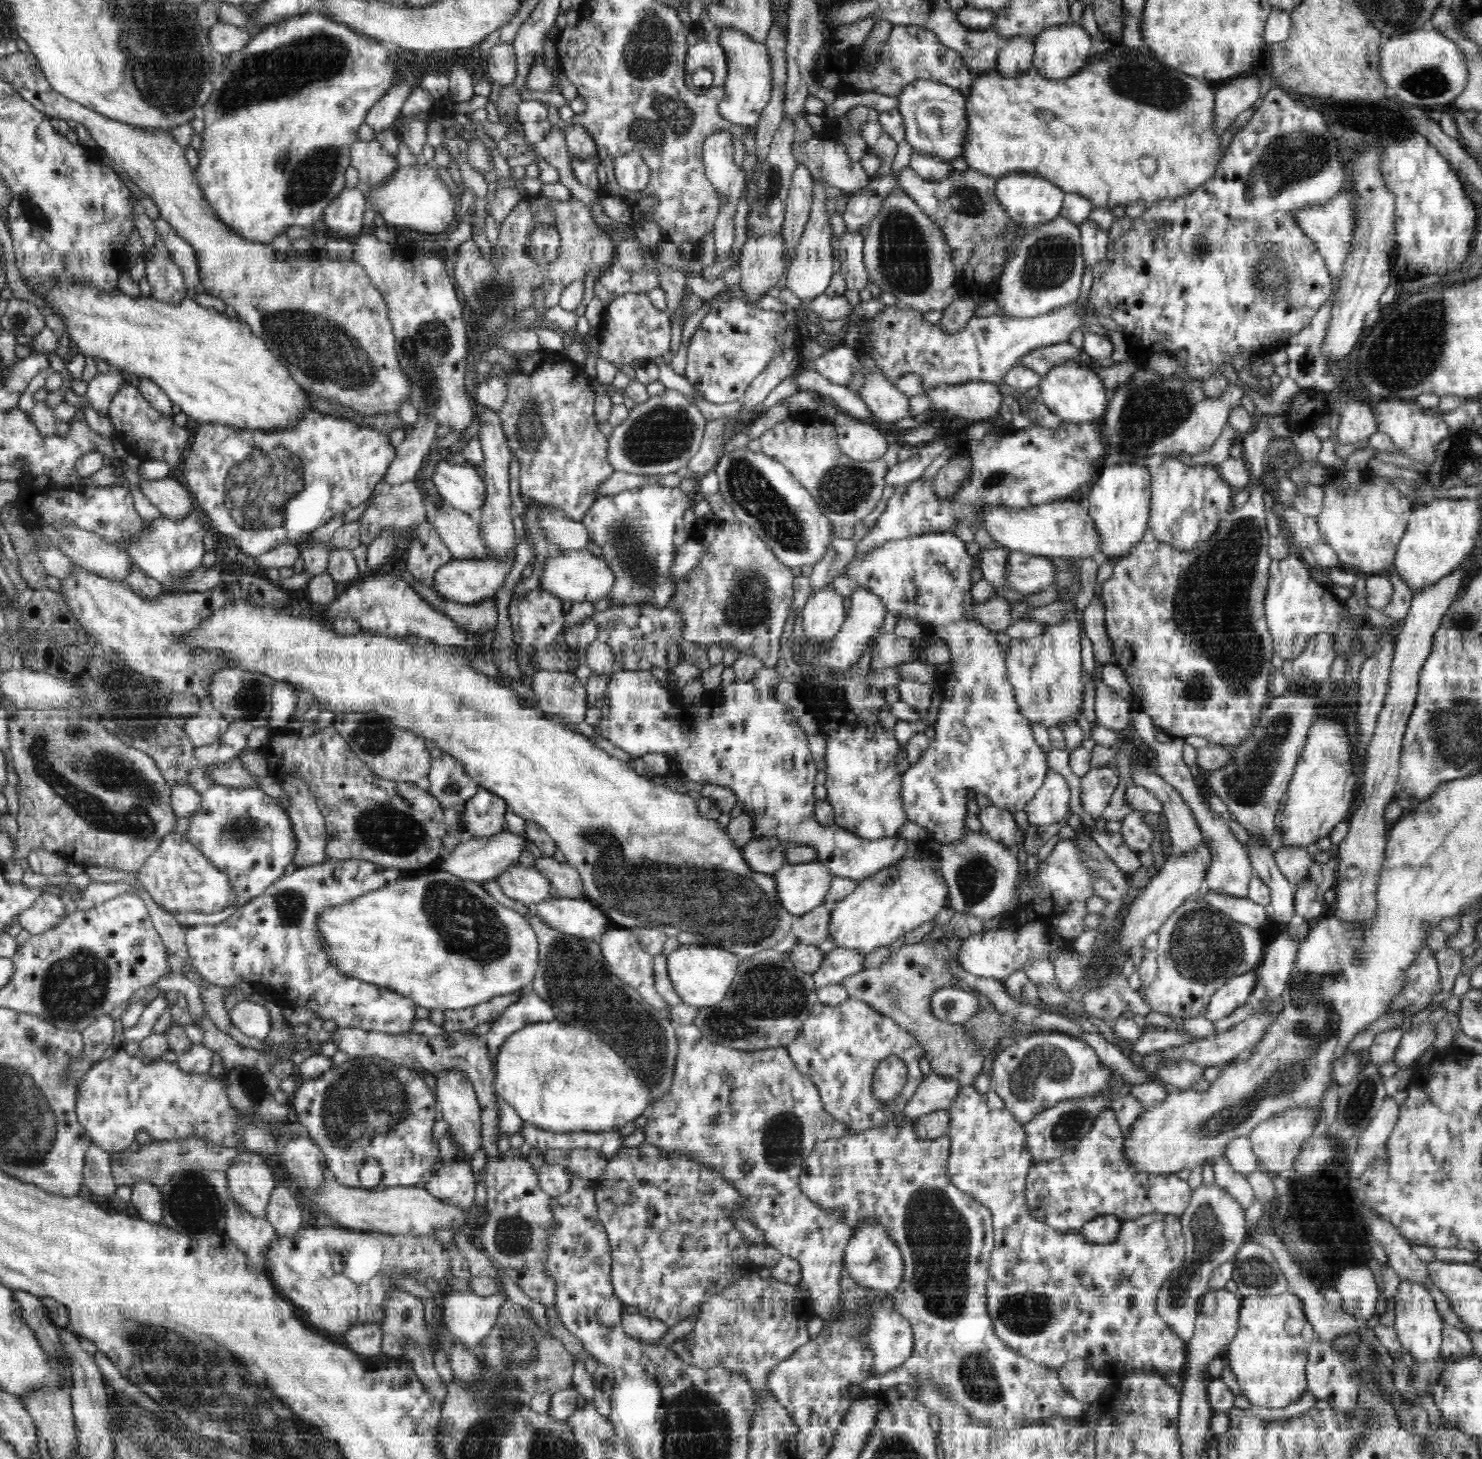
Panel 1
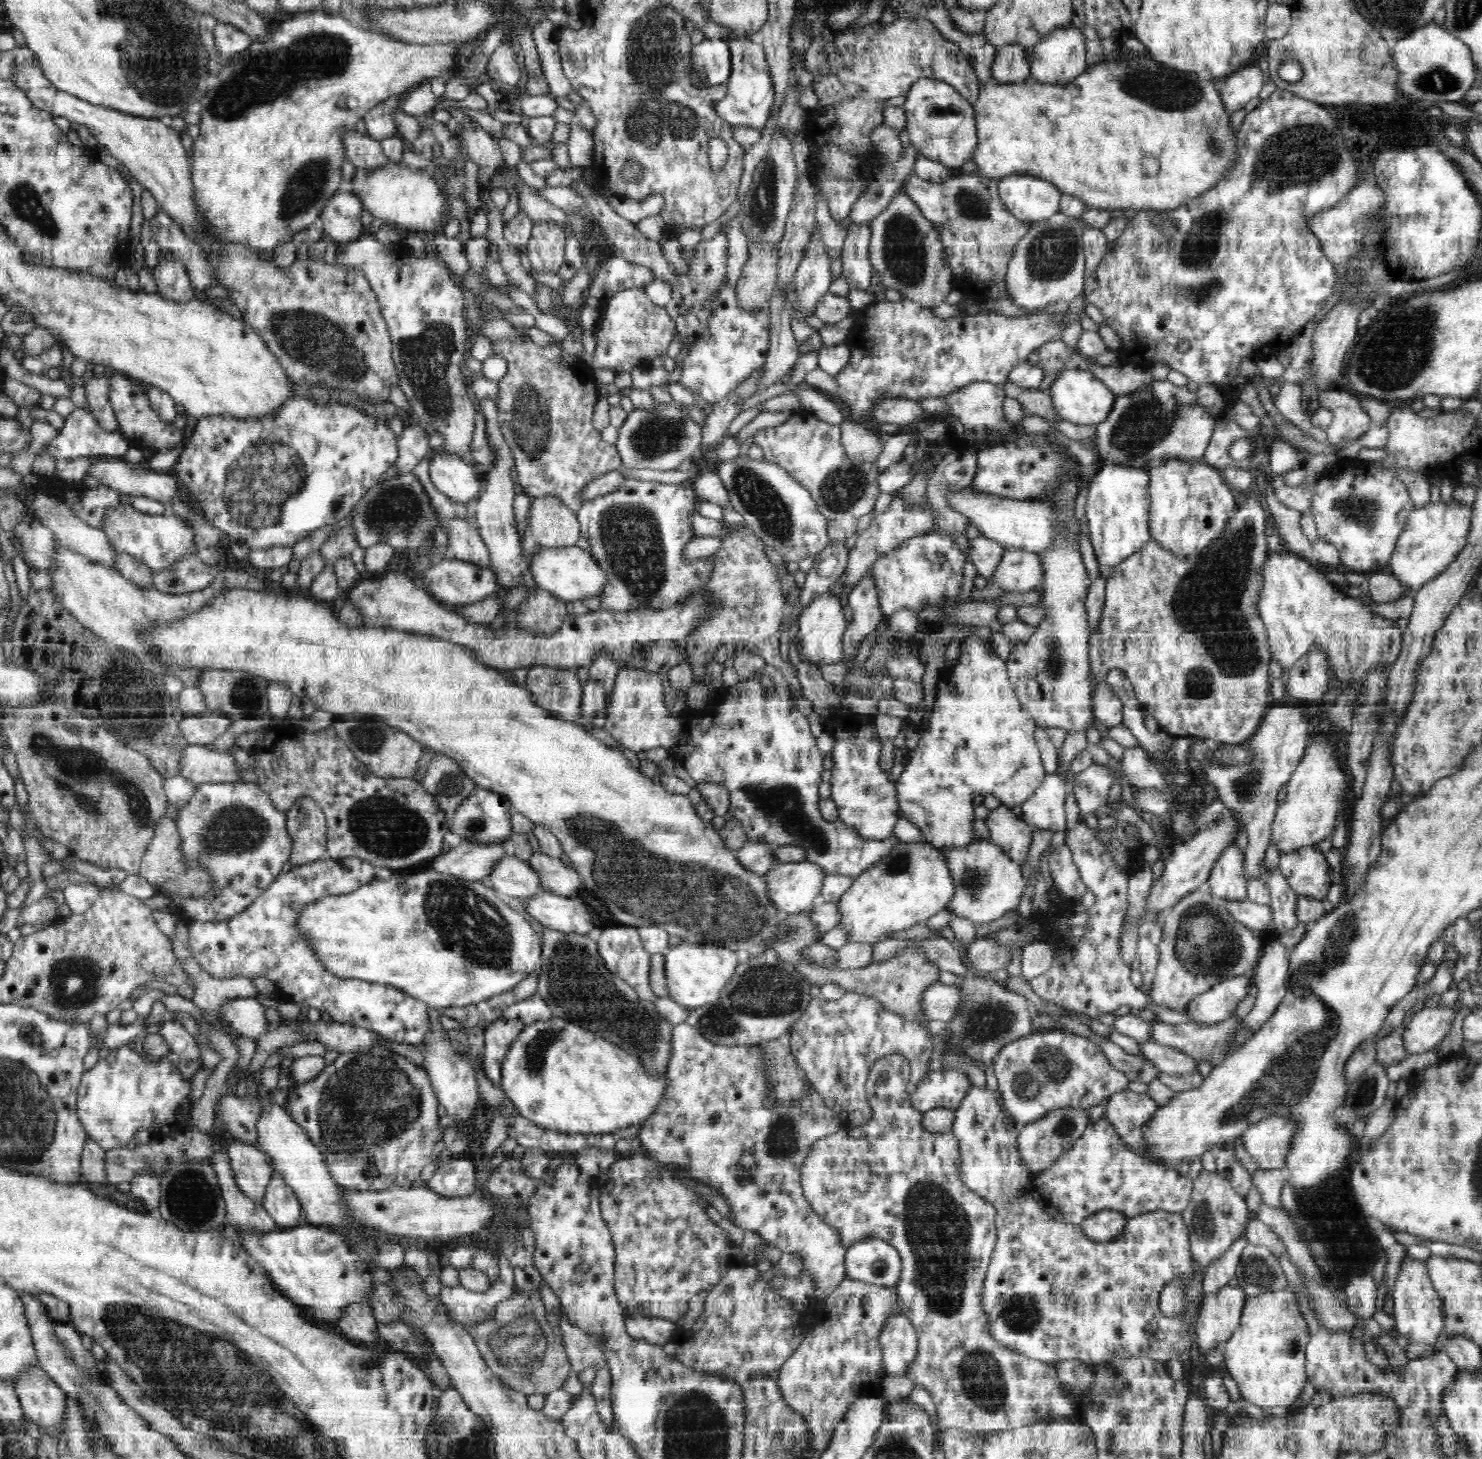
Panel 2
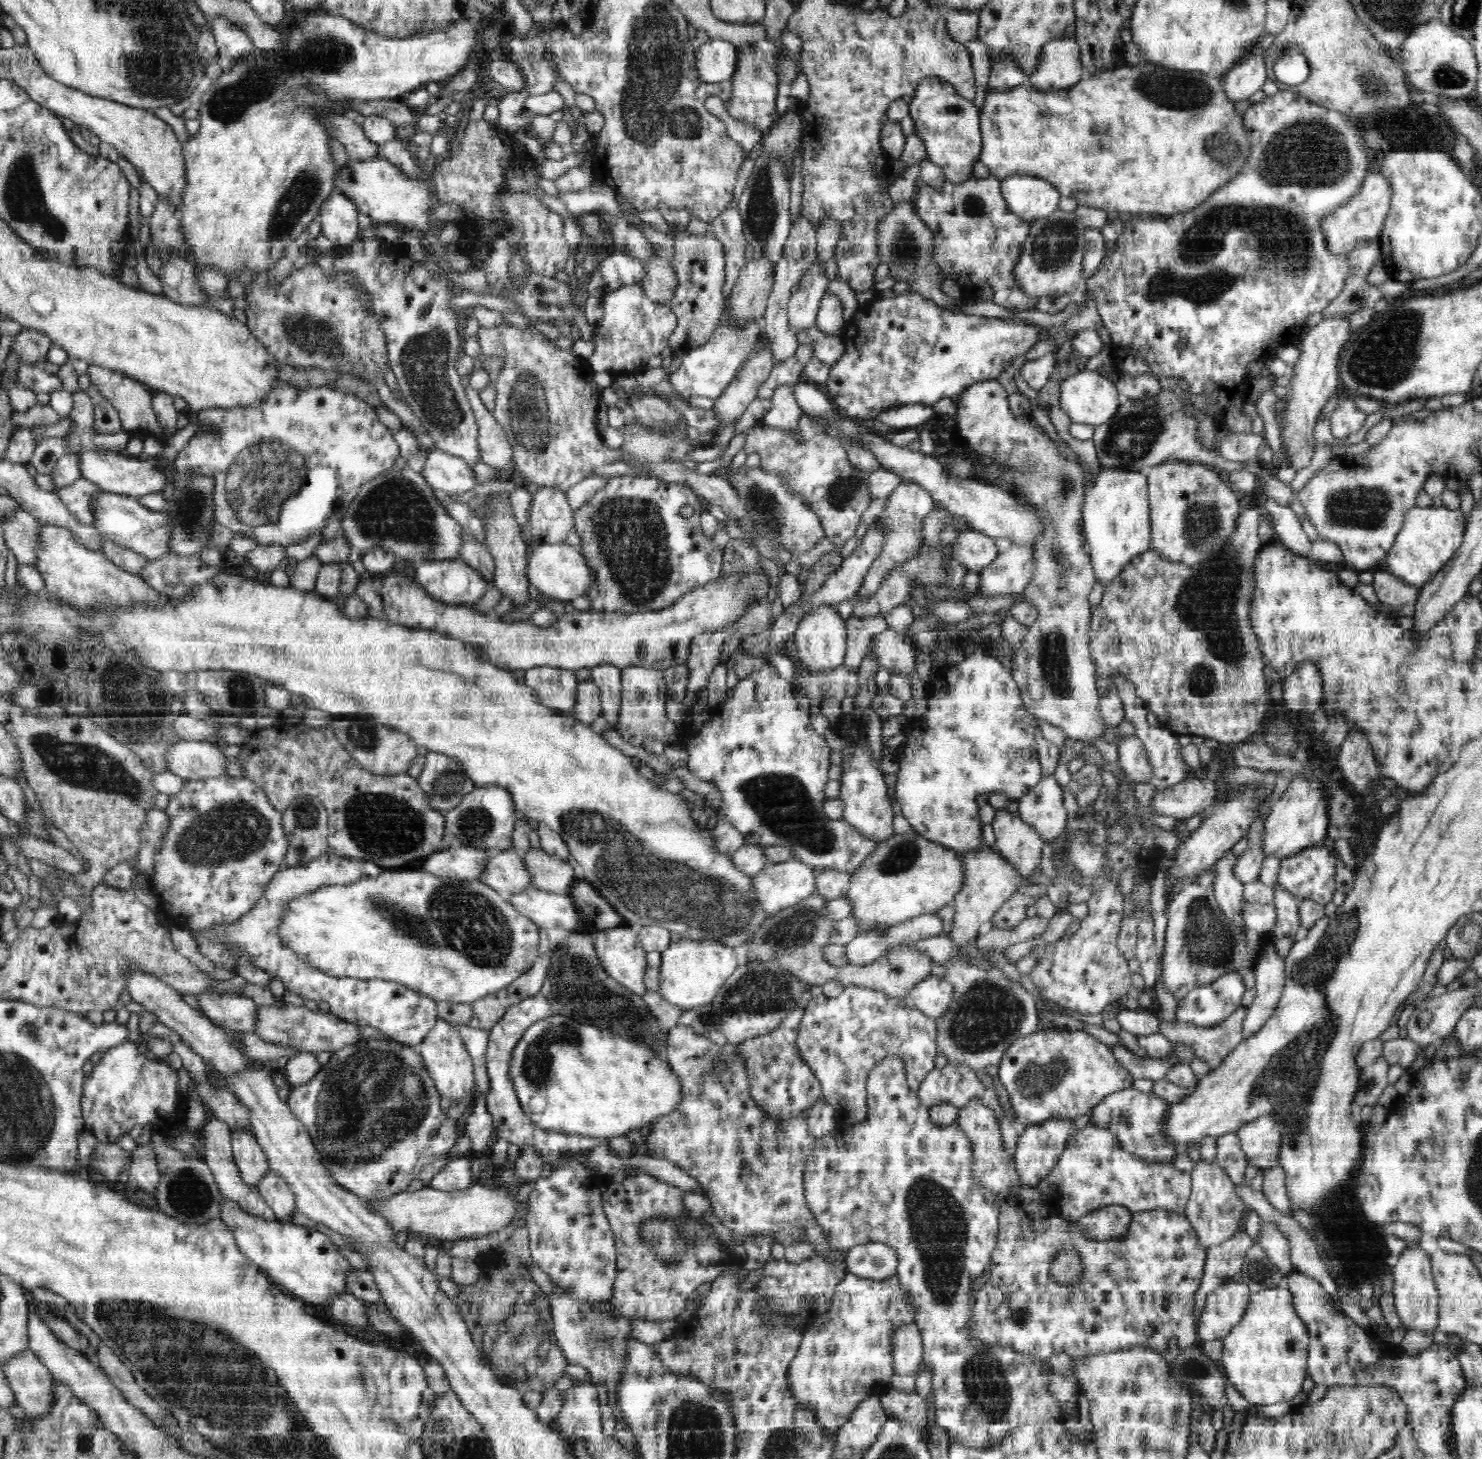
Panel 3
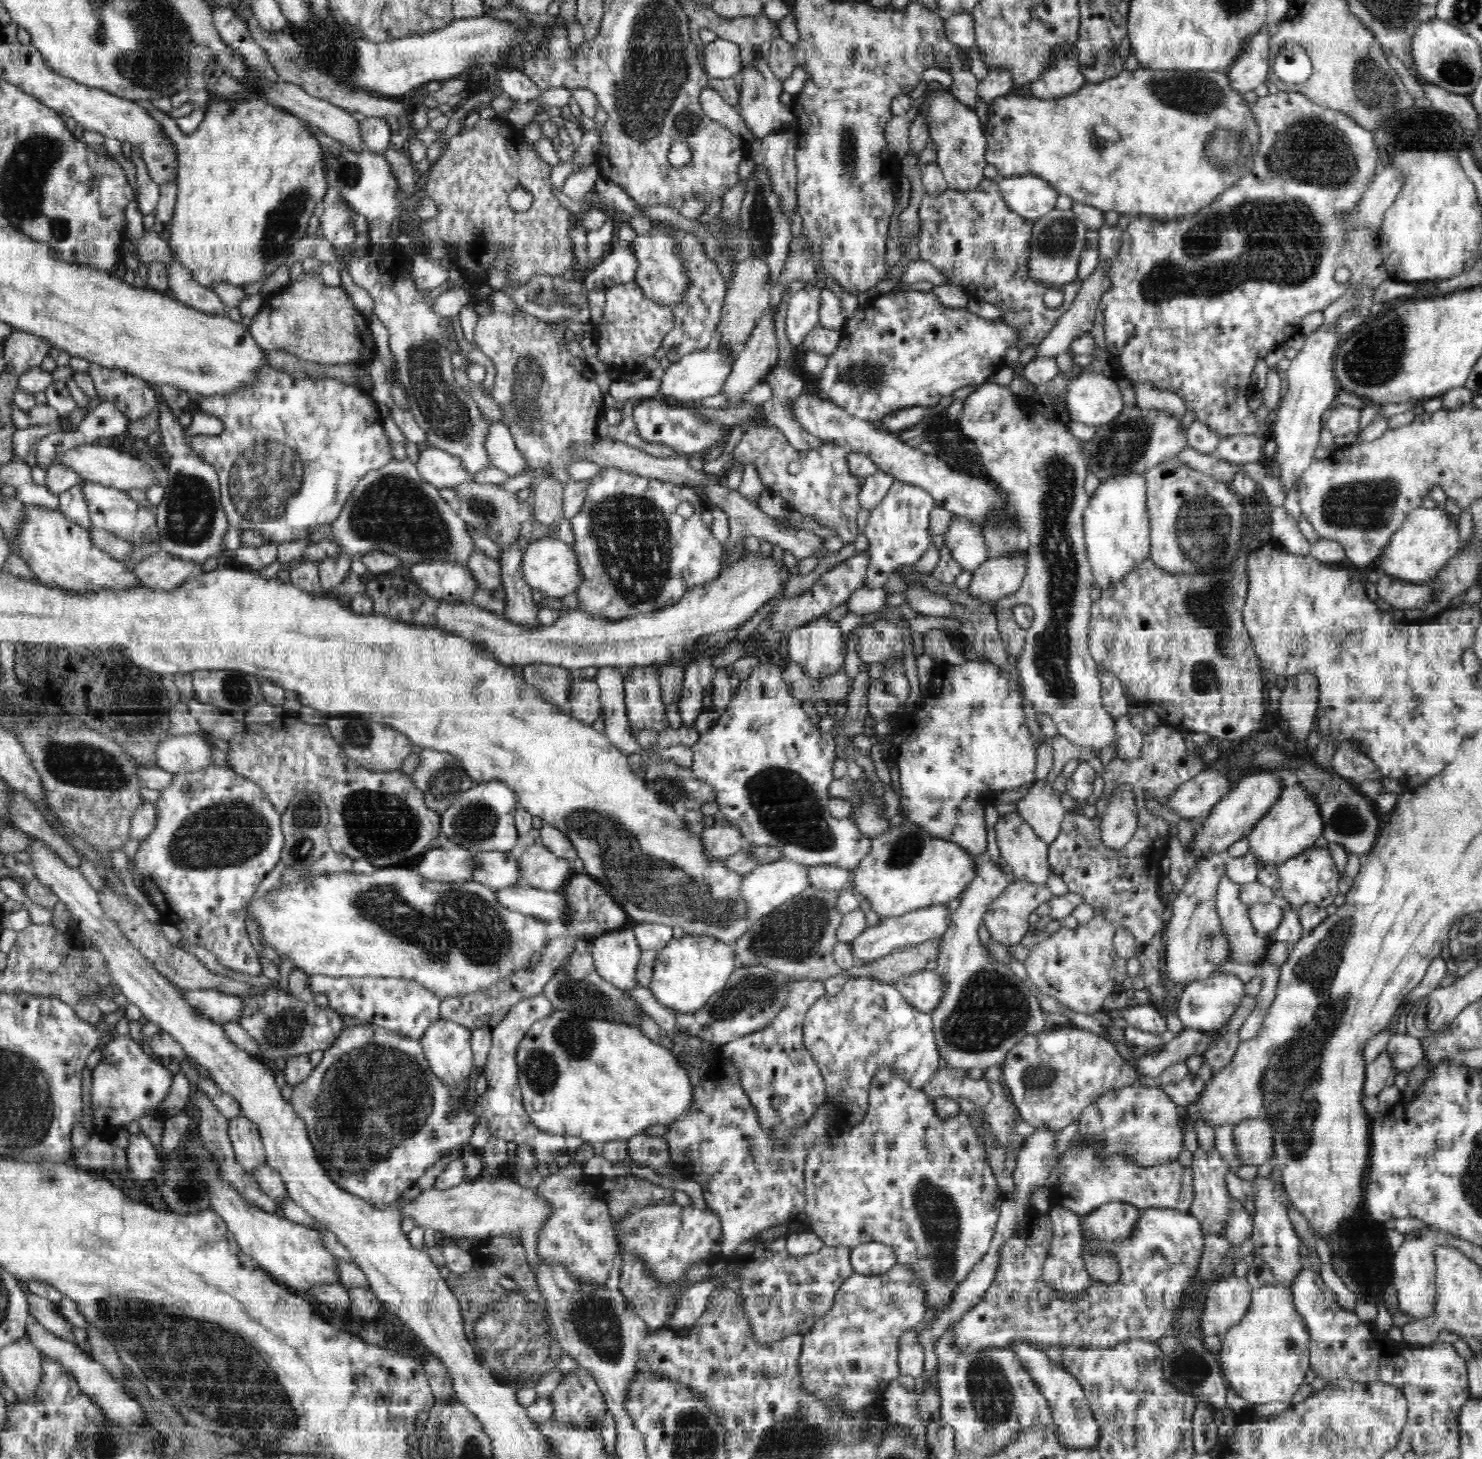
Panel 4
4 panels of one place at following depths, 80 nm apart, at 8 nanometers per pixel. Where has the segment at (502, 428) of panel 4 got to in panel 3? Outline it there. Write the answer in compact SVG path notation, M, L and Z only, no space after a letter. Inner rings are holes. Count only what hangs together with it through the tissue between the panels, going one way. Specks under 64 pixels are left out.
M461 376L461 382L465 386L478 425L479 460L502 473L513 475L516 466L506 433L496 422L494 415L486 409L476 390L470 387L468 376Z

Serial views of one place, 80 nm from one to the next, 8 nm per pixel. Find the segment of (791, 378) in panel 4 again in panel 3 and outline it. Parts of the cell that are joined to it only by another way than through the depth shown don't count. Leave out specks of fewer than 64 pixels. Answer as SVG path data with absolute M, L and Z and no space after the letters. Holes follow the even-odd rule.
M794 385L777 386L771 398L771 410L765 412L763 418L758 420L756 424L780 428L797 437L795 428L799 421L800 406L796 399L794 399L792 388L794 388Z

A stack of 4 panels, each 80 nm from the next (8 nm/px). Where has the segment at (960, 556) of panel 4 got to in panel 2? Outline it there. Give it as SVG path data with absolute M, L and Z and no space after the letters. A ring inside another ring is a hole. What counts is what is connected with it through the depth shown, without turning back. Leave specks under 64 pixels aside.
M984 536L974 538L970 540L970 543L971 551L966 553L967 560L974 564L978 574L990 580L994 576L992 572L996 572L998 562L1002 560L1002 554L1006 548L997 541Z

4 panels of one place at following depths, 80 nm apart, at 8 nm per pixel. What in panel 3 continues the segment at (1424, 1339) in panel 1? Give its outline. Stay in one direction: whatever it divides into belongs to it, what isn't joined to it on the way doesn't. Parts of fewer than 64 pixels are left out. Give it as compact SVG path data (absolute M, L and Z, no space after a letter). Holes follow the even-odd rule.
M1420 1248L1404 1250L1393 1266L1395 1308L1404 1330L1432 1334L1438 1328L1439 1292L1431 1270L1431 1257Z

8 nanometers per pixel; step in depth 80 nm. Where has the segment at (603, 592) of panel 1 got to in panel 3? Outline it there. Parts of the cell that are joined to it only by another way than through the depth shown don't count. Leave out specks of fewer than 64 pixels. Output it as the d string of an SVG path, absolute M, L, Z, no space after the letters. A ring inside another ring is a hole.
M541 542L529 544L528 547L527 577L529 583L539 589L540 594L559 601L572 601L590 592L594 584L594 575L580 547L569 546L566 543Z

